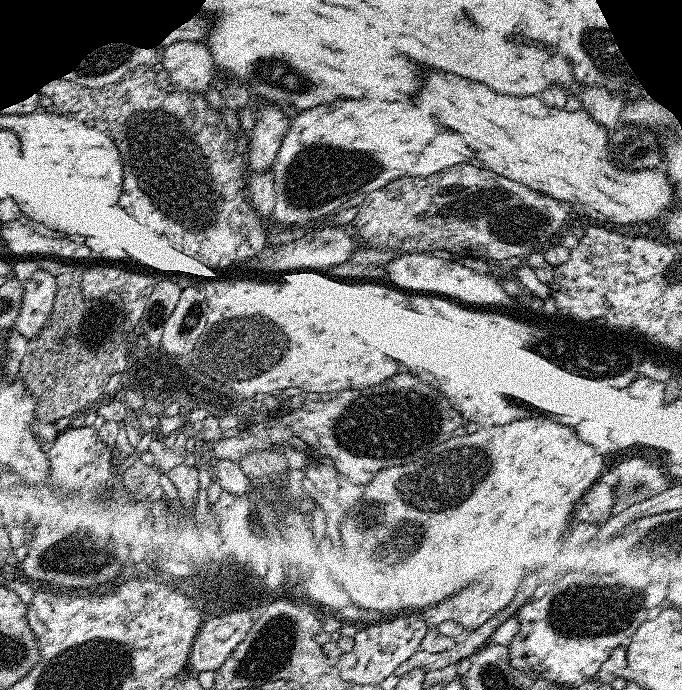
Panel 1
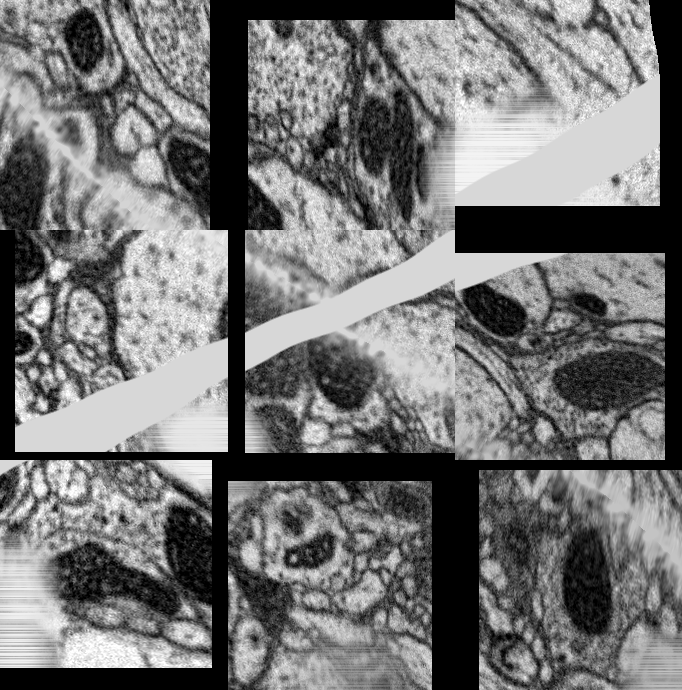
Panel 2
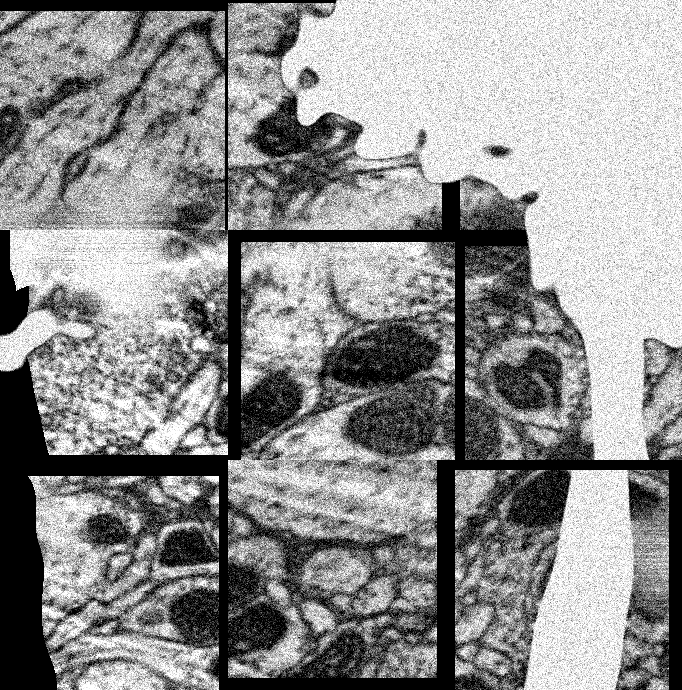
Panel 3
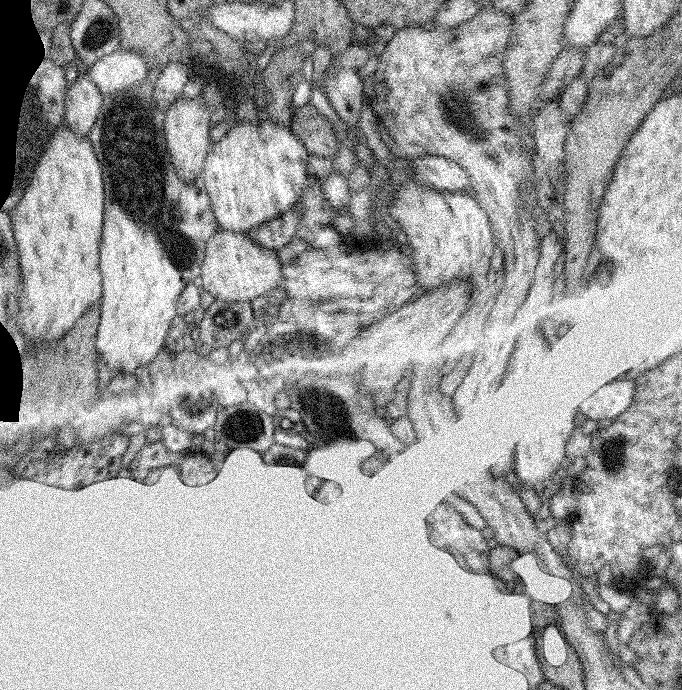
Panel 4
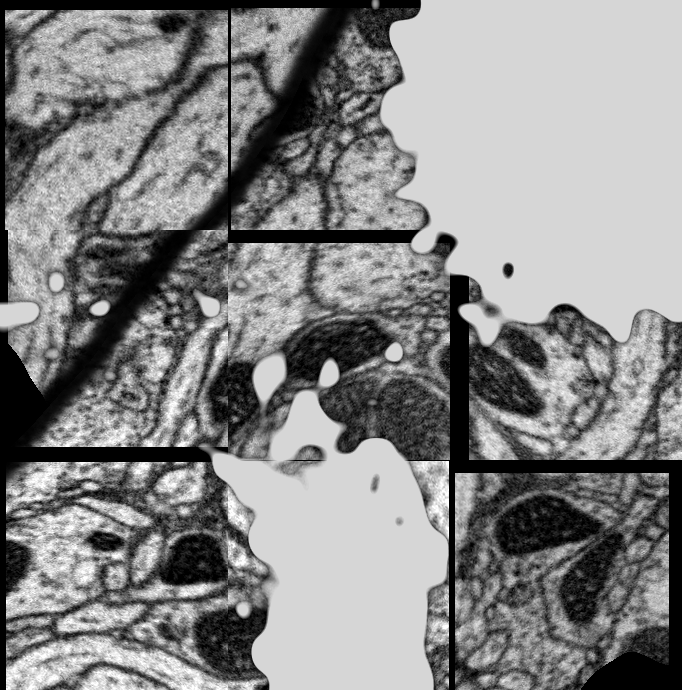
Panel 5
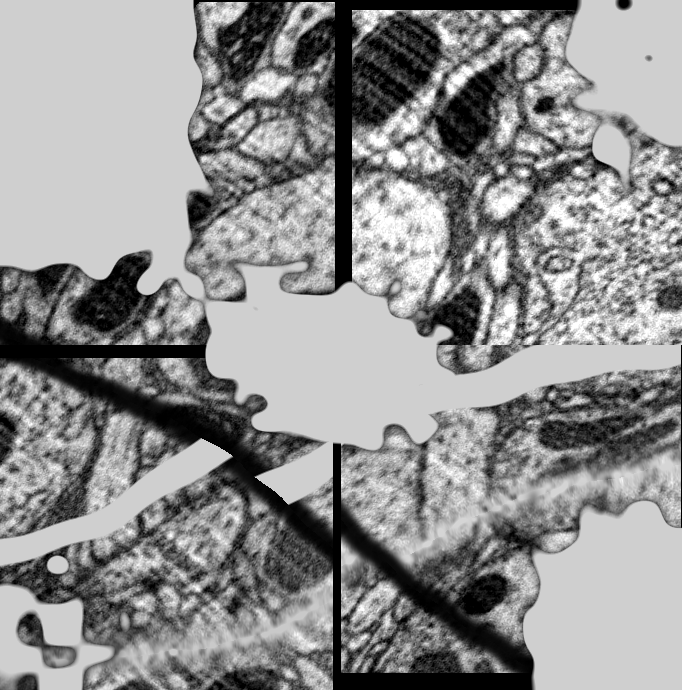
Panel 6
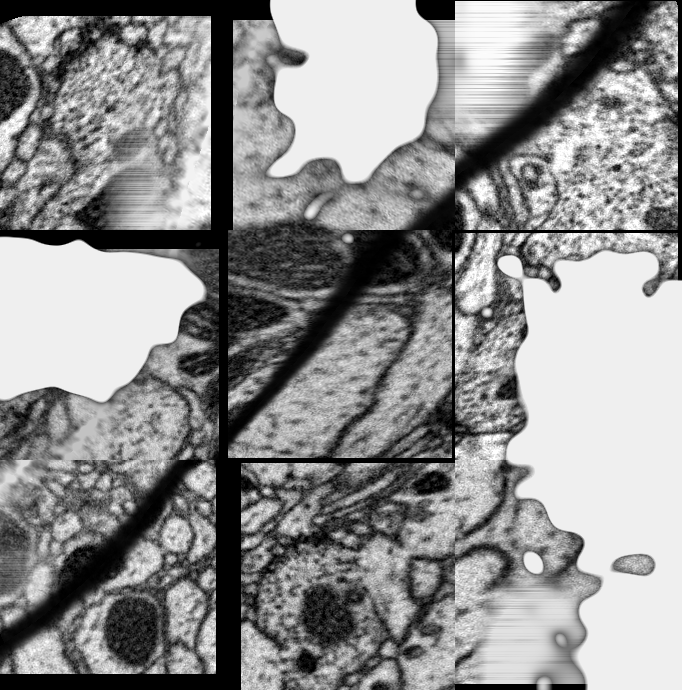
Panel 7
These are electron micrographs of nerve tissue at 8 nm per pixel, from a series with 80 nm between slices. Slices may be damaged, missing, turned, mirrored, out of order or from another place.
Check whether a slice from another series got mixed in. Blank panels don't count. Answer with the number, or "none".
4

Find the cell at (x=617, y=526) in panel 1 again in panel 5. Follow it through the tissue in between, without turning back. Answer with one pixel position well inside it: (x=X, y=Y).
(x=95, y=619)

